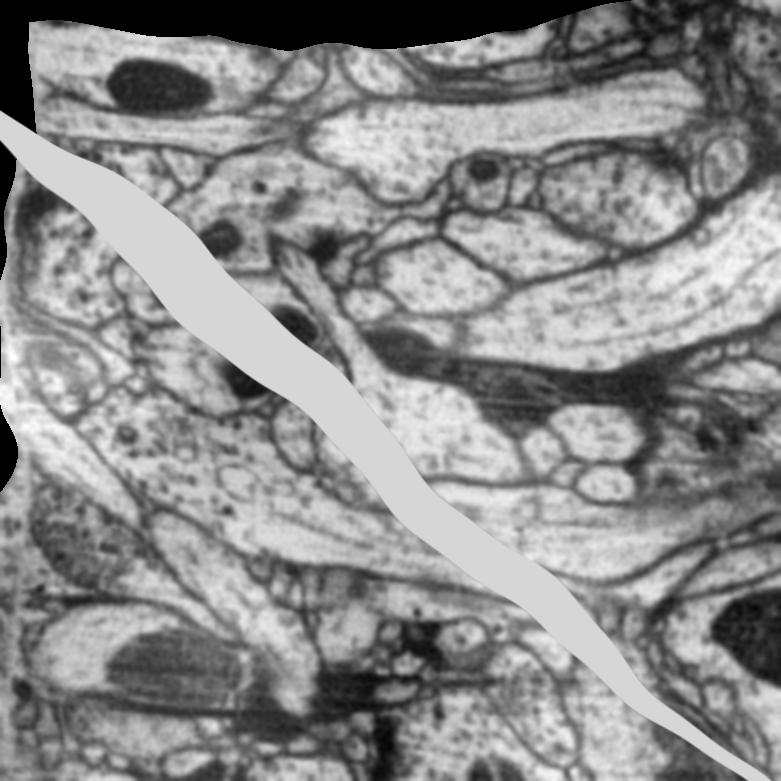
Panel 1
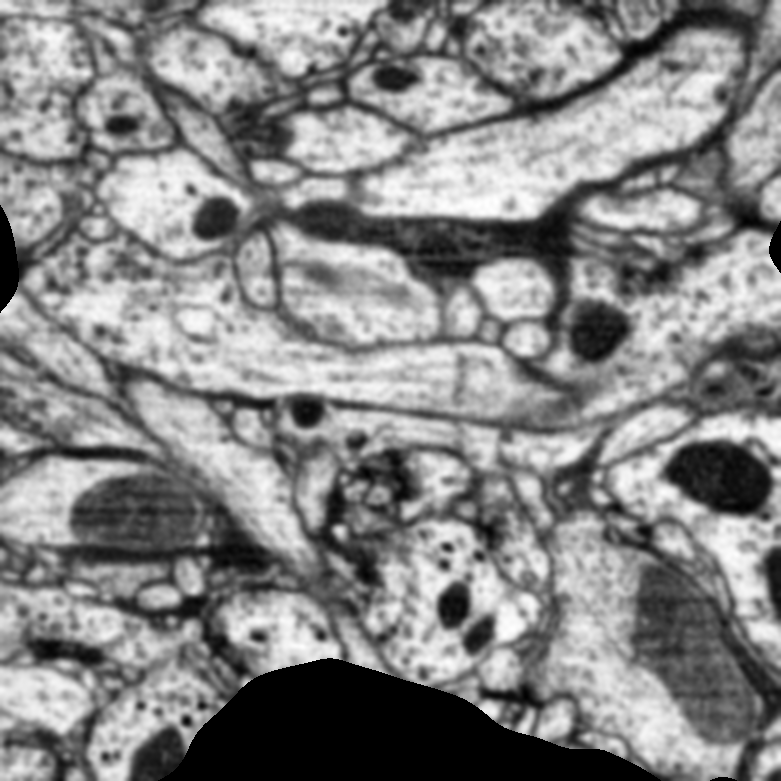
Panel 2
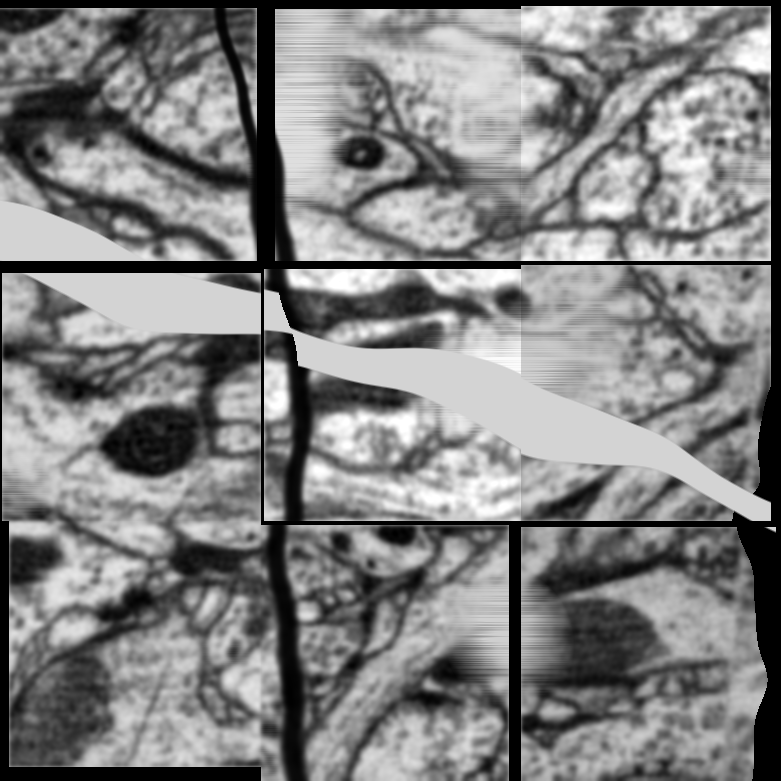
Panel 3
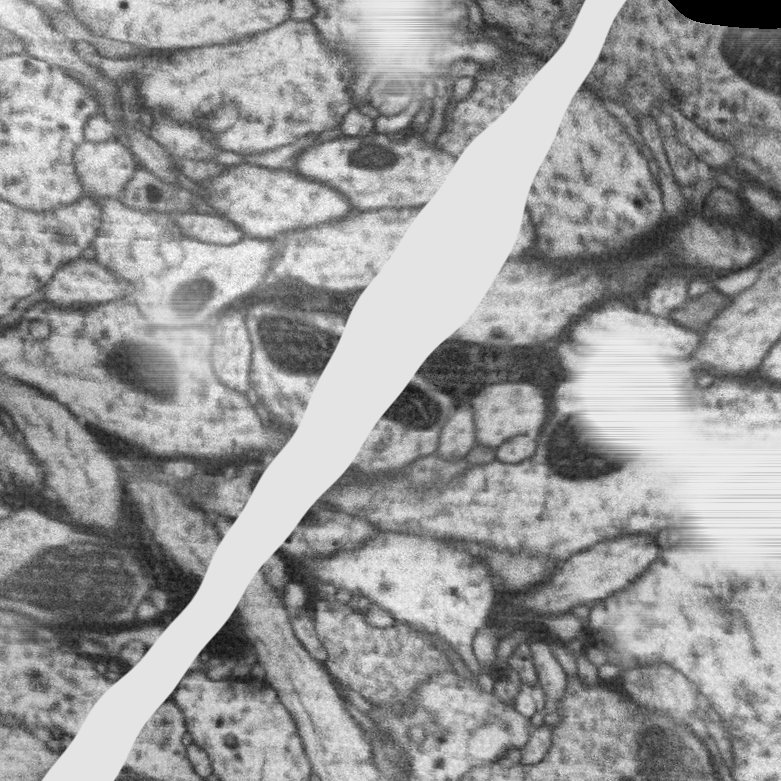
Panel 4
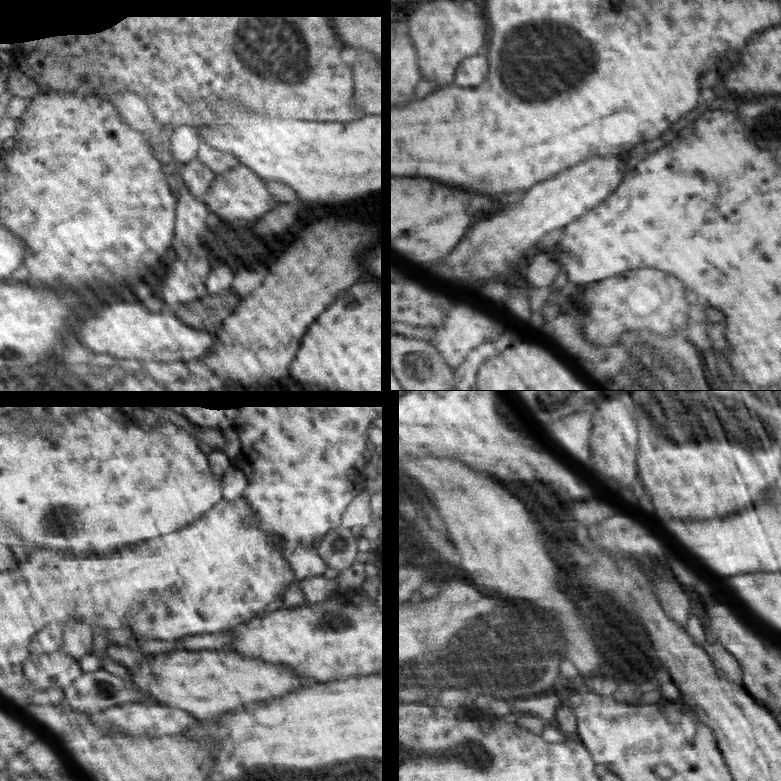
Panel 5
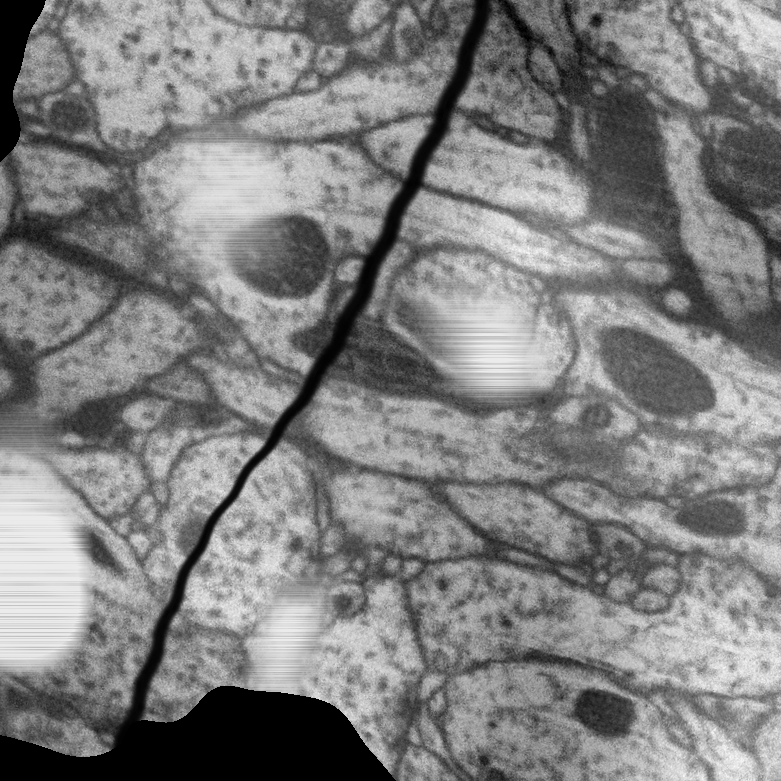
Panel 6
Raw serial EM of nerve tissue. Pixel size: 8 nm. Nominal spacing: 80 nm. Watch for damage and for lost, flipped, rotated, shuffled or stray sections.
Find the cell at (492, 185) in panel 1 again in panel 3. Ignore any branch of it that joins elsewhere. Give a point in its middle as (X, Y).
(356, 89)

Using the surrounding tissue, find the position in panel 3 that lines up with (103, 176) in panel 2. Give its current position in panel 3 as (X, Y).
(627, 255)

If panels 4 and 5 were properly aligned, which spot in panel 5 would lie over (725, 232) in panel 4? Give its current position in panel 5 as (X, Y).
(241, 228)

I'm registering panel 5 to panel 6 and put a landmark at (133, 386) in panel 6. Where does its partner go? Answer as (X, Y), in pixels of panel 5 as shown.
(239, 297)

